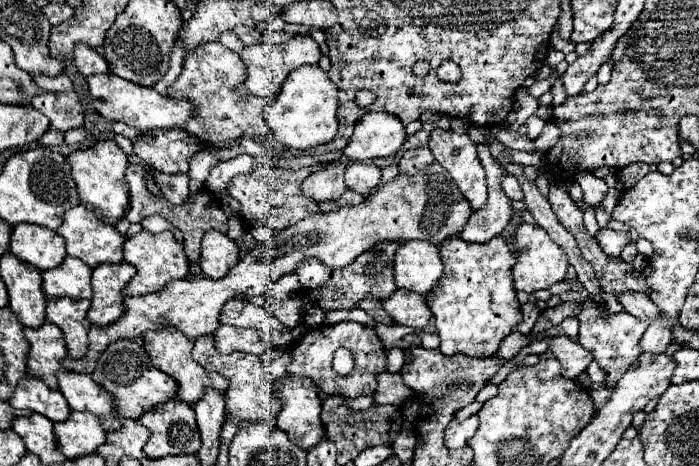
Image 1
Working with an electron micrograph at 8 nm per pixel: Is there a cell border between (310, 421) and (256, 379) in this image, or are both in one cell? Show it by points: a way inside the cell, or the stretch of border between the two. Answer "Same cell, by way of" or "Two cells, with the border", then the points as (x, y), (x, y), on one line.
Two cells, with the border (274, 384), (275, 391), (281, 402), (281, 412), (280, 415), (277, 417), (277, 421), (275, 423)

